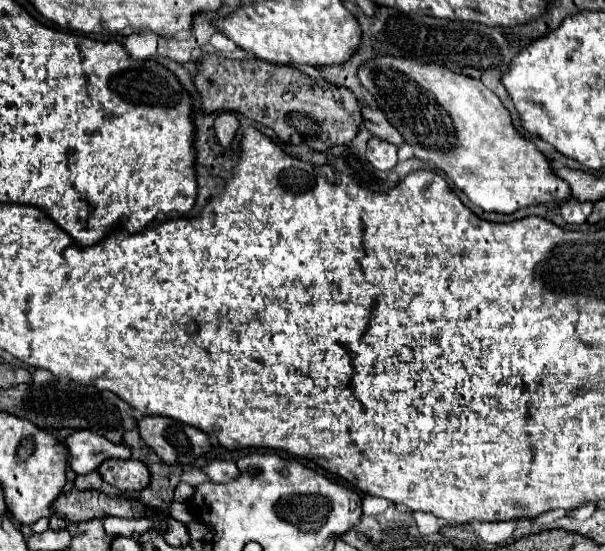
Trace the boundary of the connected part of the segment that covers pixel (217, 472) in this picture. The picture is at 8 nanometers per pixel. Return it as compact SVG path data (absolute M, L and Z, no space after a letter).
M213 460L203 470L213 482L219 482L219 484L233 482L239 476L239 468L235 466L235 462L225 462L225 460Z

